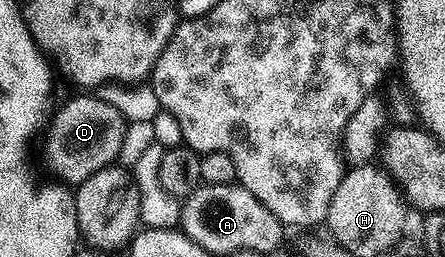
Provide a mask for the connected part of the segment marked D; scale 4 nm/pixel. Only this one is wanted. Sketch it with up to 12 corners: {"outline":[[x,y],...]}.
{"outline":[[96,95],[49,118],[46,157],[77,187],[117,162],[128,122]]}

